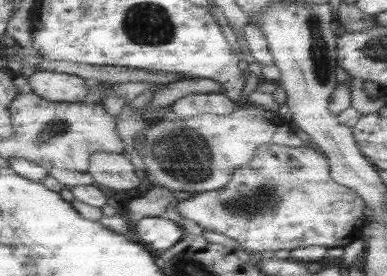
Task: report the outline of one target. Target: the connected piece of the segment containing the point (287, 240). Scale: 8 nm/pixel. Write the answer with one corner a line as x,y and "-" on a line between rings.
266,144
258,148
250,164
234,172
230,183
223,190
205,191
178,203
179,214
188,221
195,221
204,230
223,233
239,242
239,248
258,258
263,251
292,250
310,245
342,247
352,240
361,239
366,226
364,201
352,189
336,183
330,175
329,161
313,145
288,147

